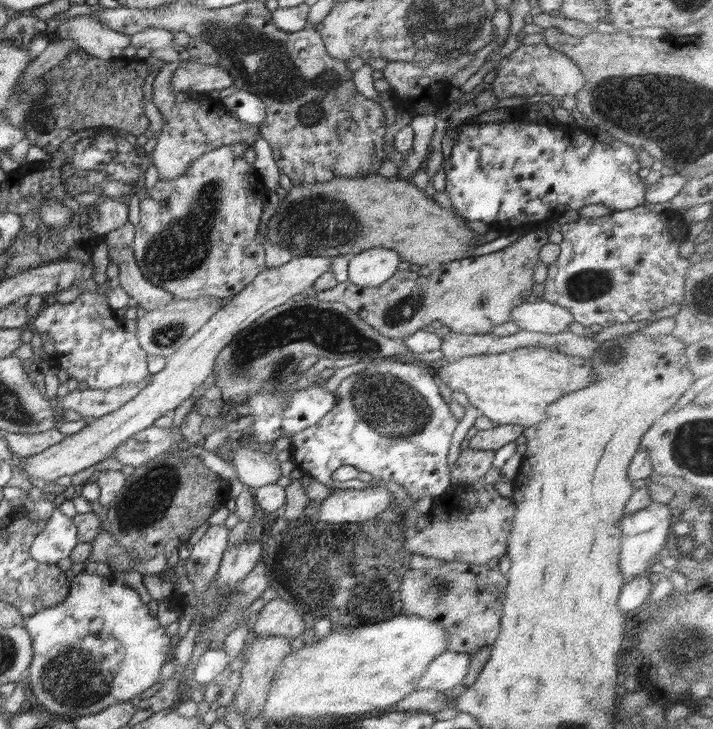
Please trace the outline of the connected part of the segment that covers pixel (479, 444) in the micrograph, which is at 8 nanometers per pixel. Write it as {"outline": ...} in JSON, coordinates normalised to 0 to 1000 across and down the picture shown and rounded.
{"outline":[[[694,583],[683,590],[663,590],[654,602],[651,613],[697,619],[704,612],[721,606],[734,595],[735,588],[729,583]]]}

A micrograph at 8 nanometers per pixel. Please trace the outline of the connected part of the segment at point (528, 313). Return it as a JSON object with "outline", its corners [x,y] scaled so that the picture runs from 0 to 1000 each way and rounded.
{"outline":[[[759,410],[752,414],[738,412],[721,421],[715,436],[729,447],[729,453],[770,460],[799,453],[799,446],[808,440],[794,422]]]}

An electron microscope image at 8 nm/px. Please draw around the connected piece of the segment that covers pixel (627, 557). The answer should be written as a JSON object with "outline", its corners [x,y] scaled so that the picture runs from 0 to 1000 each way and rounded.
{"outline":[[[914,687],[912,694],[895,702],[878,704],[868,719],[874,734],[872,756],[868,761],[867,778],[878,797],[893,791],[910,789],[912,778],[919,765],[930,756],[934,738],[944,726],[944,702],[940,694]]]}

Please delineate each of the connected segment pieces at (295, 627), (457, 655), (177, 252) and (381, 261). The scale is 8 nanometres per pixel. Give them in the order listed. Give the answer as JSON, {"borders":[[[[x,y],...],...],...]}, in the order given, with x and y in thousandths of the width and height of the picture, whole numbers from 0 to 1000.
{"borders":[[[[394,822],[379,823],[362,842],[362,850],[353,861],[356,875],[374,872],[398,872],[411,878],[426,867],[424,842],[412,829]]],[[[623,893],[600,912],[595,926],[582,938],[582,948],[609,947],[631,951],[648,937],[659,915],[661,898],[651,894]]],[[[332,196],[310,200],[299,207],[289,209],[281,217],[269,222],[266,230],[258,235],[252,241],[244,246],[222,246],[219,252],[210,261],[198,261],[195,267],[196,277],[196,303],[189,311],[188,329],[188,354],[199,372],[199,376],[236,401],[245,409],[258,409],[258,412],[272,412],[272,409],[317,409],[325,403],[334,403],[345,391],[351,390],[365,373],[374,368],[372,361],[370,332],[360,333],[358,326],[362,321],[365,296],[367,296],[367,278],[373,273],[377,262],[372,258],[362,235],[353,229],[344,218],[342,209],[351,199]]],[[[526,340],[488,353],[488,385],[502,392],[533,392],[547,384],[561,365],[561,353],[550,342]]]]}

